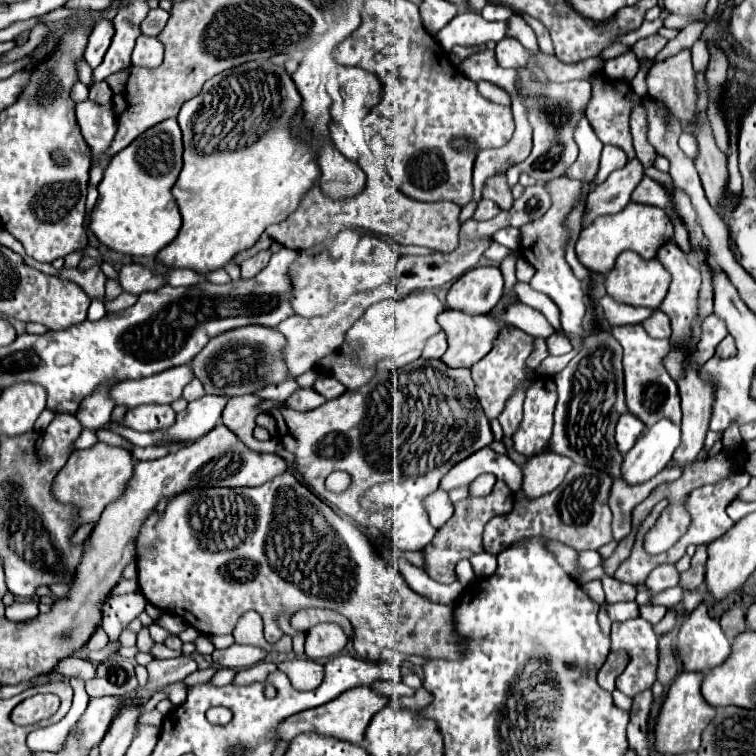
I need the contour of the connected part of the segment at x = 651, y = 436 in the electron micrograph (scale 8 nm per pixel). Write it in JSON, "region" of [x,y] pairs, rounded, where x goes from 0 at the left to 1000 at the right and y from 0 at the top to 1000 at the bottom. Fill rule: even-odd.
{"region":[[[874,553],[869,561],[856,566],[853,574],[827,601],[821,619],[824,635],[832,640],[856,638],[888,611],[898,587],[901,563],[885,553]]]}

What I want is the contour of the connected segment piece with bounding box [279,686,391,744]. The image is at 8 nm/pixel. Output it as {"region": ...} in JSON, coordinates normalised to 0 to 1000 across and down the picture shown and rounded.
{"region":[[[478,907],[478,910],[464,910],[462,915],[456,915],[456,921],[446,921],[446,926],[440,926],[440,931],[427,931],[411,939],[403,939],[398,944],[382,947],[380,952],[374,952],[374,958],[369,960],[369,974],[372,979],[388,979],[393,971],[401,968],[422,968],[430,974],[443,974],[467,984],[478,984],[480,974],[483,974],[483,963],[488,960],[488,952],[512,931],[517,929],[515,921],[496,915],[491,907]]]}

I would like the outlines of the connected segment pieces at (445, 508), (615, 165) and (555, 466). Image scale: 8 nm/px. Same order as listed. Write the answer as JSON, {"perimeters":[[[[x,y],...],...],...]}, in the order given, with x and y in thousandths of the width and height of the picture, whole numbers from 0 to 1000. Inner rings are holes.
{"perimeters":[[[[578,648],[575,653],[565,656],[562,672],[565,672],[567,688],[575,698],[583,698],[599,683],[599,667],[597,667],[594,656],[586,648]]],[[[798,193],[795,201],[795,214],[792,214],[792,228],[784,238],[784,246],[792,246],[811,225],[819,225],[829,217],[829,206],[821,196],[811,196],[811,193]]],[[[716,598],[710,603],[700,606],[690,619],[690,646],[697,659],[710,659],[724,653],[726,648],[734,648],[750,630],[758,611],[742,601],[734,598]]]]}

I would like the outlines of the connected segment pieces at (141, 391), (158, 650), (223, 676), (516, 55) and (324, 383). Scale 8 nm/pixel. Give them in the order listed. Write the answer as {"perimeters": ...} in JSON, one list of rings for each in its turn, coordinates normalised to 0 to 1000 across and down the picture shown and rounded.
{"perimeters":[[[[231,484],[213,495],[202,495],[187,503],[163,503],[149,511],[144,521],[152,537],[181,540],[189,534],[226,534],[239,526],[242,513],[255,500],[255,492],[247,484]]],[[[202,852],[200,854],[200,868],[202,870],[231,870],[231,868],[239,868],[239,862],[224,860],[218,852]]],[[[291,884],[278,899],[278,903],[284,907],[298,907],[307,903],[311,893],[312,889],[308,885]]],[[[665,50],[657,58],[655,71],[657,71],[660,87],[665,90],[692,90],[700,79],[700,69],[689,61],[687,53],[679,53],[679,50]]],[[[425,497],[425,500],[419,500],[419,503],[417,503],[414,516],[425,519],[433,529],[440,529],[440,526],[451,524],[459,513],[456,513],[451,505],[446,505],[440,497]]]]}

